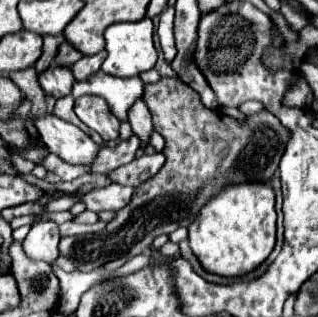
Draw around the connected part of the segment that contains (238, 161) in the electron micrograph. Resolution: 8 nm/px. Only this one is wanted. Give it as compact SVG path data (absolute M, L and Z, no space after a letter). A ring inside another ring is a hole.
M161 77L157 83L145 85L143 101L147 103L147 107L153 115L153 129L165 139L163 155L167 157L167 161L155 177L147 179L145 183L141 183L135 189L131 201L115 213L113 221L107 223L107 227L101 233L79 235L79 237L61 237L59 251L65 257L73 259L77 263L79 271L99 269L103 263L117 259L123 253L141 255L141 253L149 251L155 237L169 235L177 227L187 227L193 221L193 217L197 215L197 211L201 209L201 205L205 205L205 201L209 201L209 197L213 197L227 183L269 181L271 175L275 173L275 169L279 167L281 155L285 153L285 147L291 137L291 131L287 127L283 127L281 121L269 111L249 115L247 123L239 125L235 119L223 115L221 111L205 109L201 105L201 99L197 97L197 93L189 85L185 85L179 77Z

